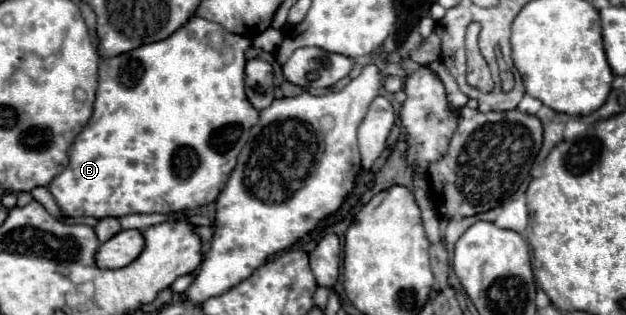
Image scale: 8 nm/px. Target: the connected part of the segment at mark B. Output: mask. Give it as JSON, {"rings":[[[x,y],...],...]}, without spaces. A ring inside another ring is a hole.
{"rings":[[[191,17],[183,27],[179,27],[179,31],[171,33],[163,41],[147,43],[143,47],[137,47],[135,51],[111,59],[103,59],[99,65],[99,87],[97,87],[93,117],[69,149],[69,165],[49,185],[49,191],[53,193],[59,207],[63,209],[63,215],[71,215],[71,217],[85,215],[85,217],[103,219],[103,217],[123,217],[131,213],[179,213],[179,211],[193,211],[201,205],[215,201],[221,189],[225,187],[229,173],[235,167],[239,151],[247,143],[249,129],[259,121],[259,111],[255,111],[255,107],[251,107],[251,103],[245,97],[245,49],[249,45],[251,41],[243,35],[225,33],[225,29],[219,27],[217,23],[205,21],[201,17]]]}

